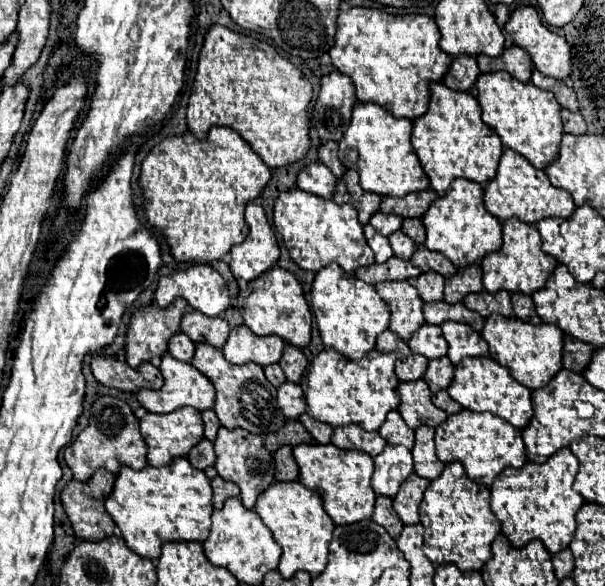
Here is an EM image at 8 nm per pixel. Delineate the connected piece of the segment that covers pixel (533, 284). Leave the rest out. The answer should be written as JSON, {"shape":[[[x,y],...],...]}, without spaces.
{"shape":[[[515,217],[503,223],[503,247],[481,261],[483,267],[483,285],[489,293],[507,291],[507,293],[523,293],[533,295],[535,291],[543,289],[545,281],[553,273],[557,261],[543,253],[541,249],[541,235],[535,225],[527,225]]]}

